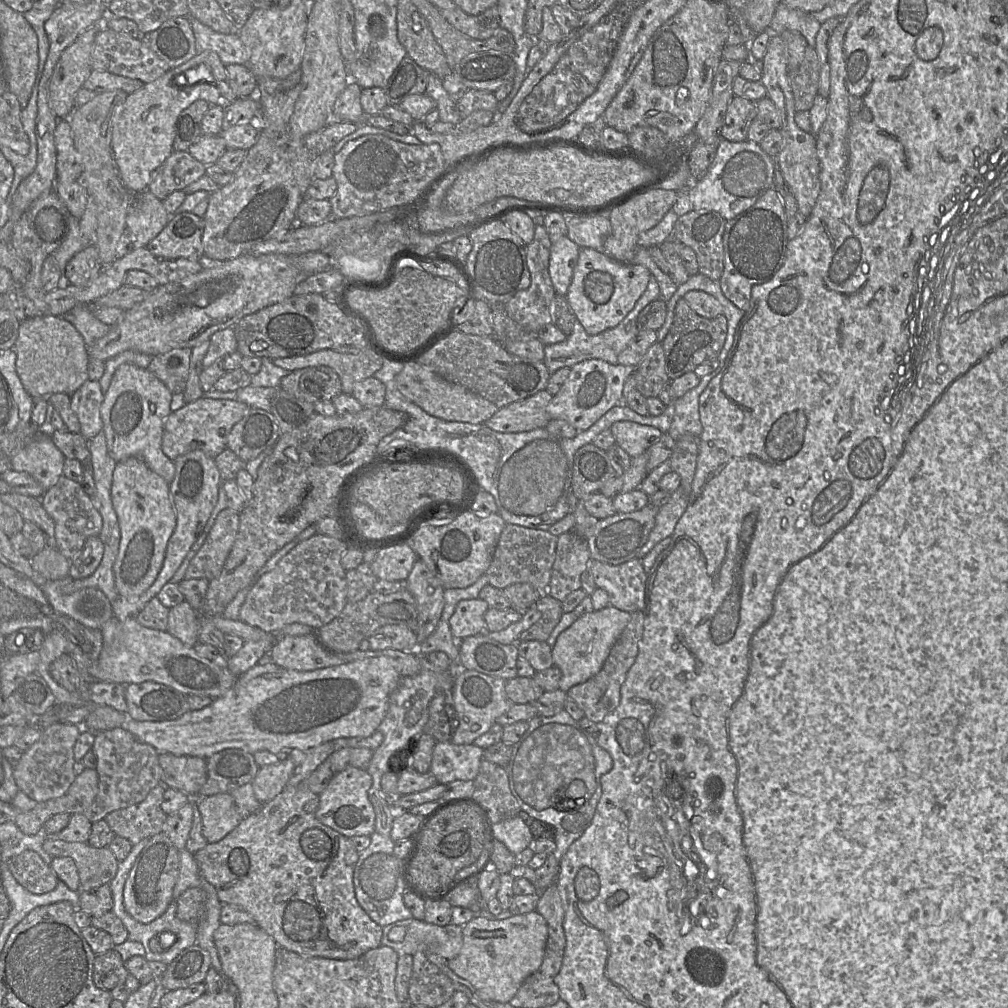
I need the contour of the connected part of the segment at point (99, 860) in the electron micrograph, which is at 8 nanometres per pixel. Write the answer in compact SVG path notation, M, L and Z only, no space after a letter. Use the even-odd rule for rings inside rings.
M45 839L43 849L53 858L69 857L75 861L80 890L109 884L118 870L118 860L108 847L94 848L87 842Z

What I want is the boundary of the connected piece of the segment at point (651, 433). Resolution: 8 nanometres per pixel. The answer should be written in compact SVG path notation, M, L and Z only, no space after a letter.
M632 421L615 422L610 430L615 437L616 444L632 458L645 453L663 434L653 426Z

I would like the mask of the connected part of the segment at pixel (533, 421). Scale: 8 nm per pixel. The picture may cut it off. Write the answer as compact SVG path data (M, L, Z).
M546 389L525 399L512 402L489 418L484 424L490 429L502 433L517 433L545 428L551 421L547 406L553 395Z

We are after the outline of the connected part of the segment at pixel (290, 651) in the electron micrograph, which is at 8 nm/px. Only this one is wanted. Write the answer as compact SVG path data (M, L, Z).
M316 632L302 636L280 636L269 652L269 657L276 665L296 671L312 671L344 664L343 655L326 650L318 641Z

